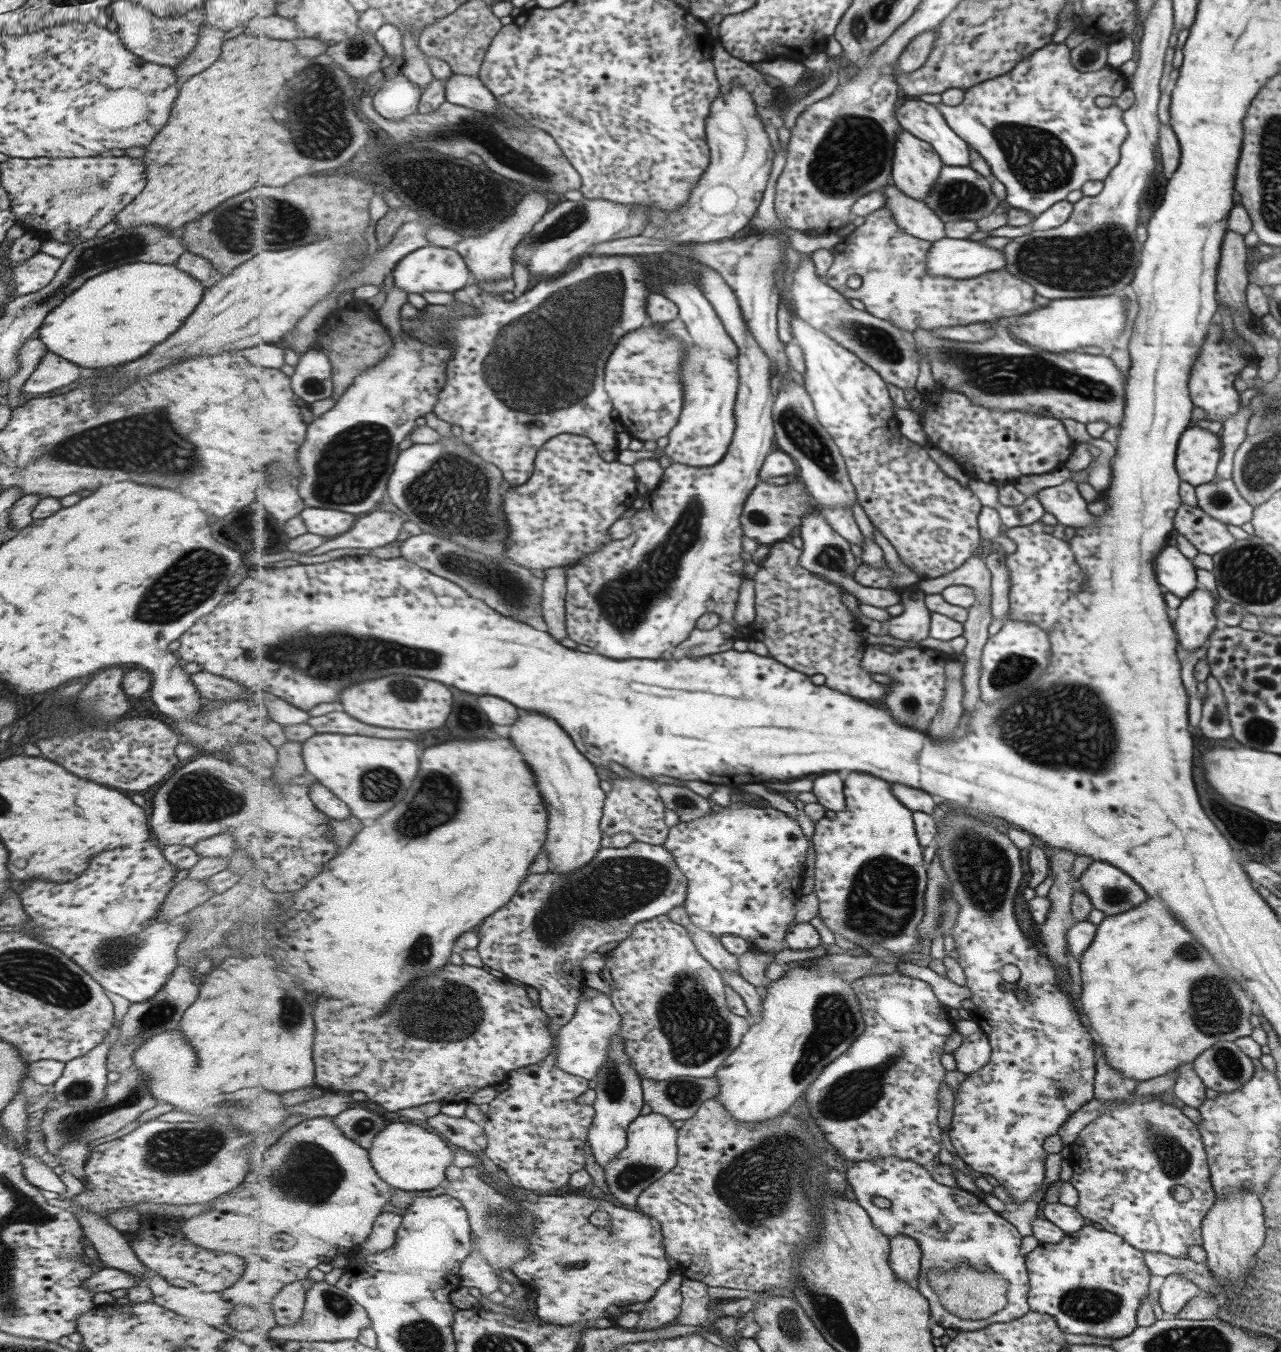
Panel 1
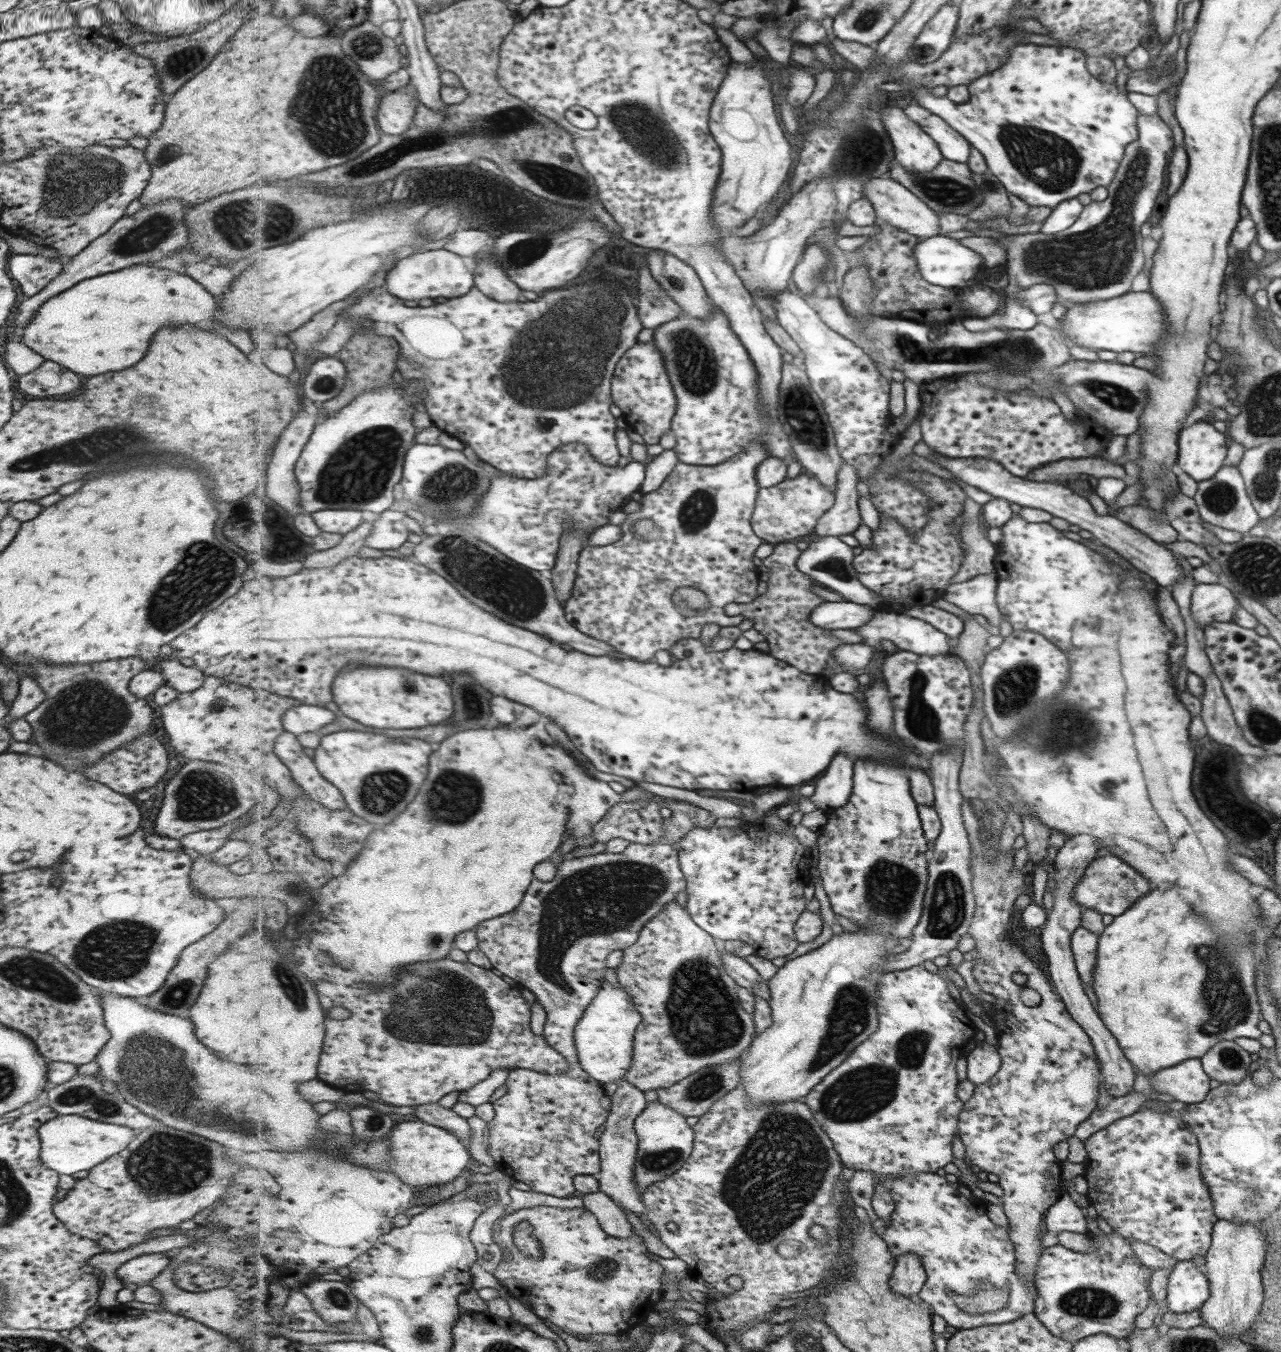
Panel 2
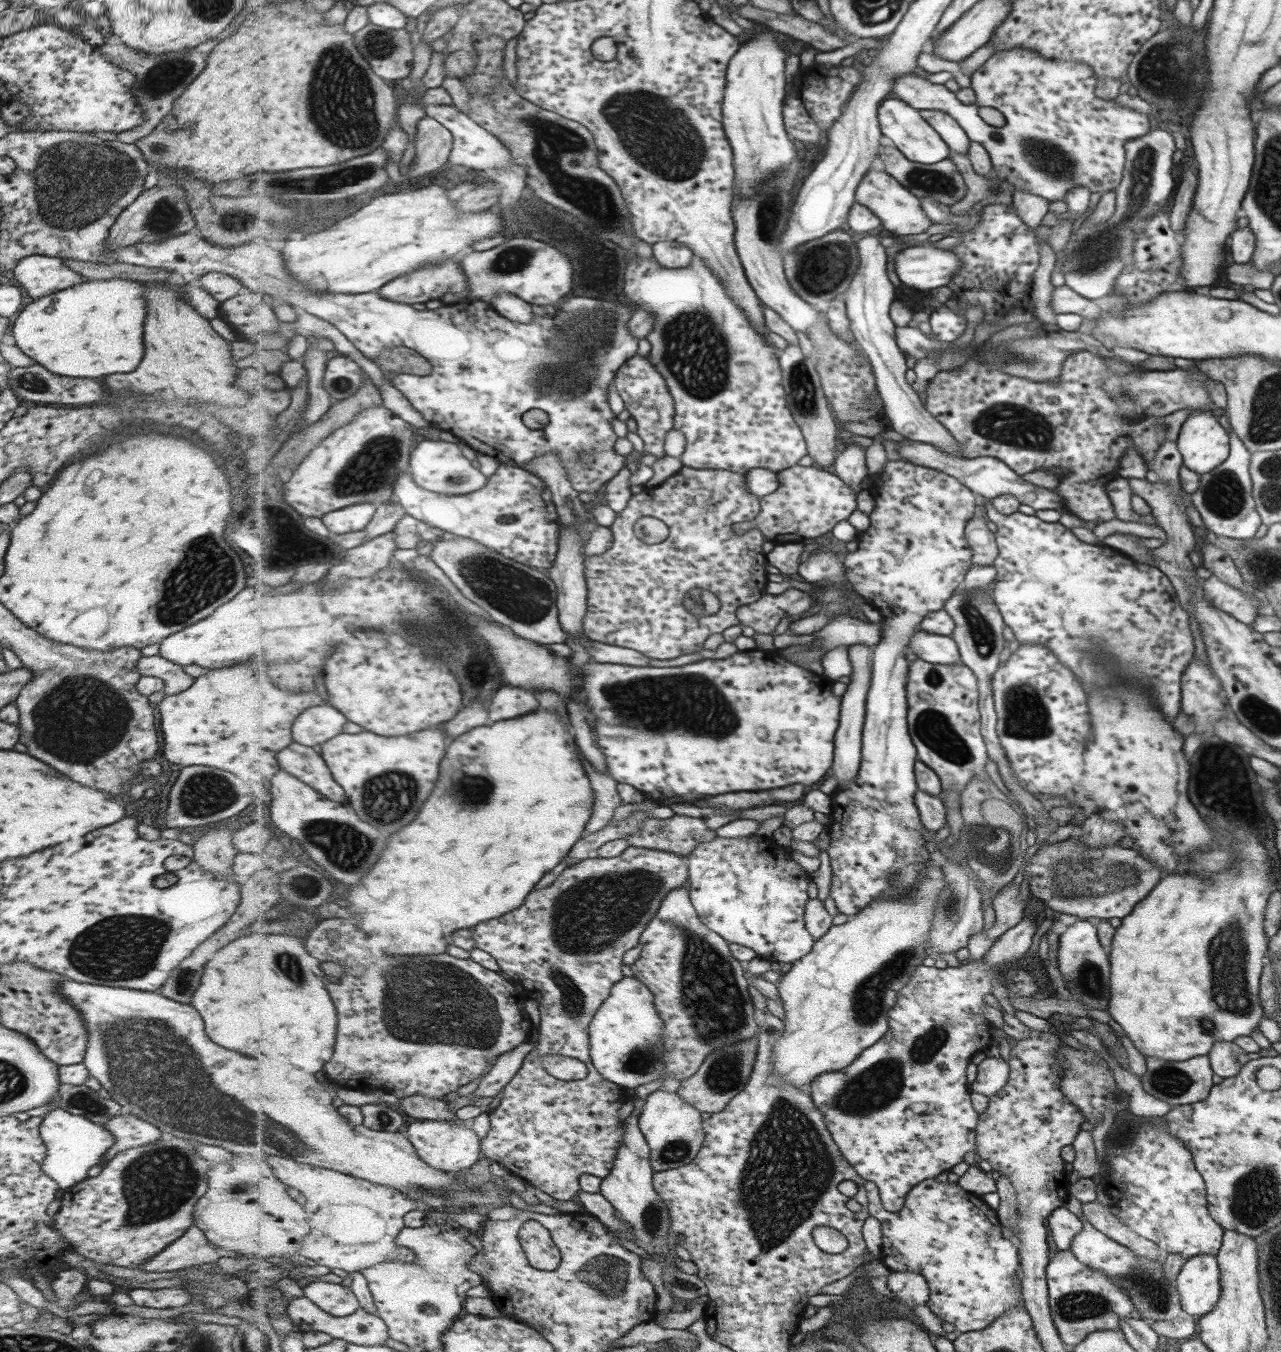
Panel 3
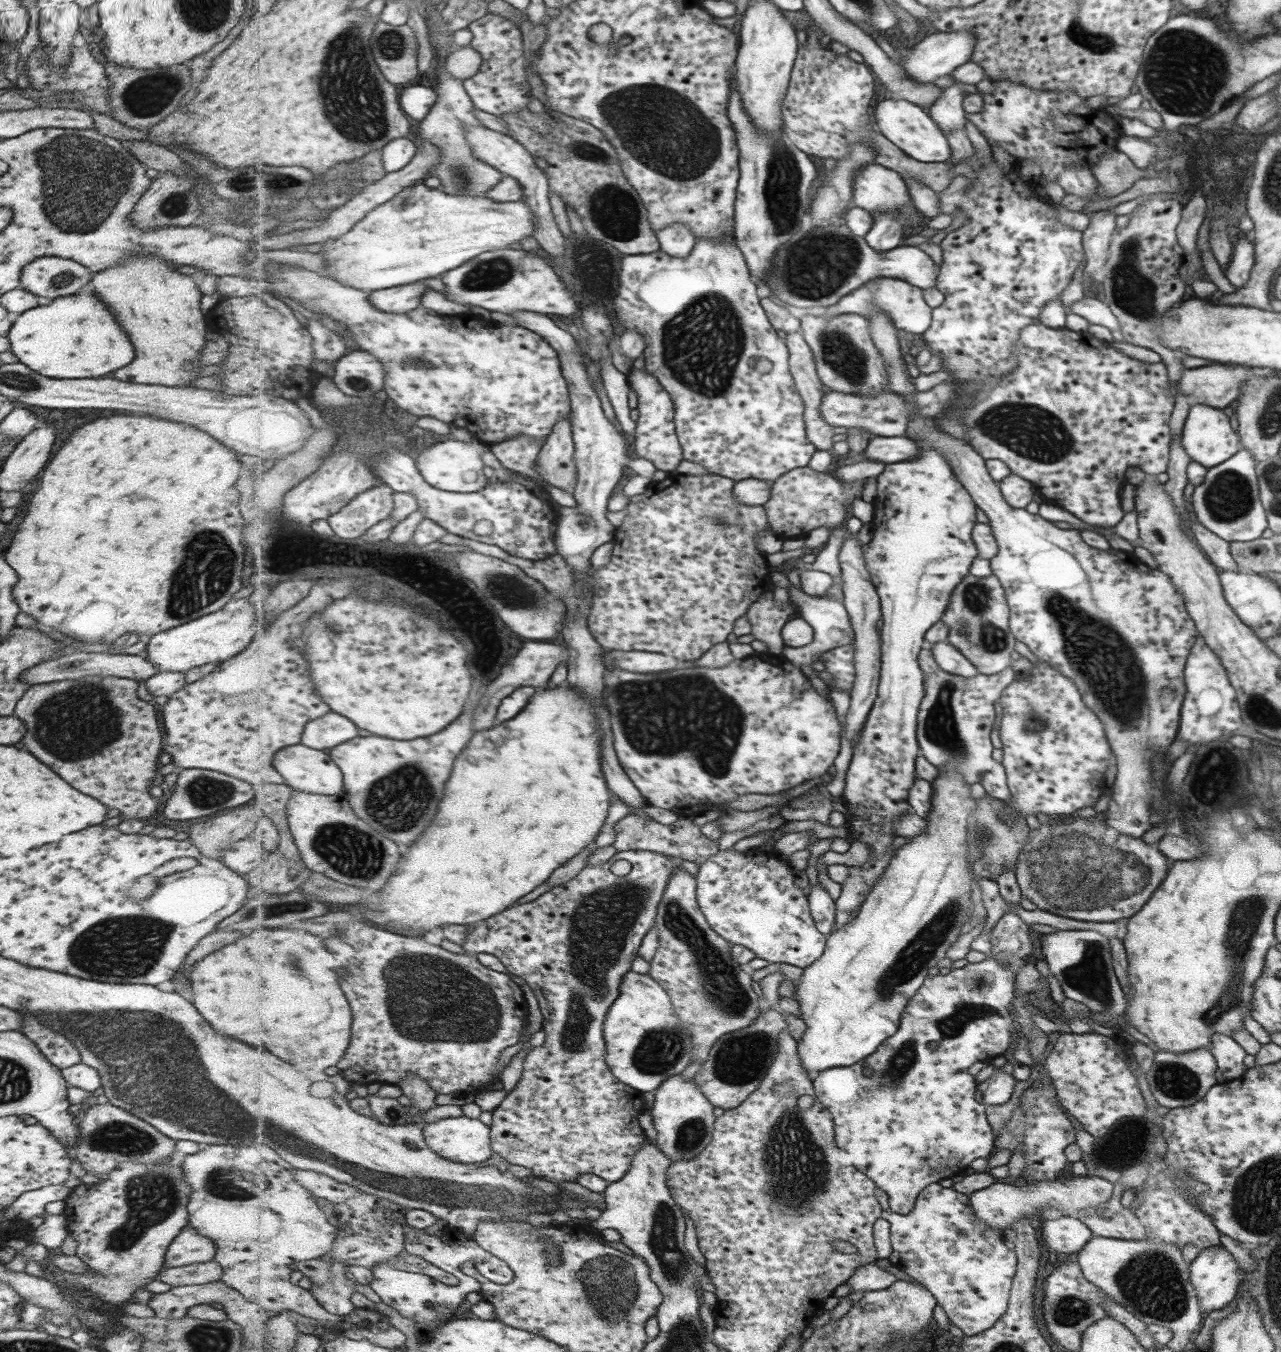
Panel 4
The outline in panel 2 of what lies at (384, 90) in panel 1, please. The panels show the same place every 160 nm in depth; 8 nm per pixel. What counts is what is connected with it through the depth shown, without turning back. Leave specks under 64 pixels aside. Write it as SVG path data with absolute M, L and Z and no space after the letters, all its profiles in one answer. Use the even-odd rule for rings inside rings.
M406 87L389 91L381 101L378 121L384 134L401 136L414 125L417 114L416 98L406 91Z

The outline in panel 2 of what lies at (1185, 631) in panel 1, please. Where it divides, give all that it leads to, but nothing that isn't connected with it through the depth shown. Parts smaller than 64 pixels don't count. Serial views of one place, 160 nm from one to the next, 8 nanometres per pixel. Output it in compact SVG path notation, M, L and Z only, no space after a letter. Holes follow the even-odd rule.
M1224 583L1194 585L1191 593L1190 611L1200 629L1210 622L1227 622L1239 607L1237 598Z

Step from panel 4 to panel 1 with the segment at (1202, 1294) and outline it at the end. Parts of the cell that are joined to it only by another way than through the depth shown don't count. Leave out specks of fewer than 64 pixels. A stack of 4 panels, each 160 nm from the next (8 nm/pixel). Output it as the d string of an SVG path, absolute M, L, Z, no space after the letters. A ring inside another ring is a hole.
M1171 1274L1165 1277L1159 1288L1158 1303L1165 1317L1170 1317L1200 1293L1199 1288L1189 1282L1185 1275Z

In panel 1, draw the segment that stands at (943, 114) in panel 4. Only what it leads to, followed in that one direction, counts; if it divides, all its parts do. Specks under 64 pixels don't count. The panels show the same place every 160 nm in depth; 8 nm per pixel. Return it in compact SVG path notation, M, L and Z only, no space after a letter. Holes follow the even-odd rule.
M909 99L898 108L897 118L903 129L930 143L943 165L969 166L969 146L947 126L937 105Z

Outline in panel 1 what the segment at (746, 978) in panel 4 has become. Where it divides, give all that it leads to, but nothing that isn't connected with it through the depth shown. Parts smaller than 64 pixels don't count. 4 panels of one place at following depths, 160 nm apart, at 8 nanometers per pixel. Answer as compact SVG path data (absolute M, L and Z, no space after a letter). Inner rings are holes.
M669 914L661 917L655 917L653 920L640 922L629 939L625 939L617 944L617 948L607 954L607 964L603 969L603 978L613 988L611 998L617 1010L623 1015L623 1030L621 1036L627 1044L627 1054L635 1058L635 1070L639 1070L639 1077L643 1079L663 1081L677 1077L695 1077L695 1078L713 1078L717 1075L719 1066L723 1065L726 1060L739 1048L743 1042L743 1037L749 1032L753 1025L753 1019L742 1017L735 1014L727 1004L726 979L723 978L722 972L714 967L698 949L695 939L691 936L690 927L681 926L671 920Z

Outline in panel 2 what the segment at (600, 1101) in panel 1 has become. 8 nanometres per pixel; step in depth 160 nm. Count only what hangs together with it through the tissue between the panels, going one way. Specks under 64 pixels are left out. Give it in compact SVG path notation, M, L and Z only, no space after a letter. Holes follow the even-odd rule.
M625 1080L617 1082L610 1089L609 1096L611 1099L610 1115L603 1133L600 1135L602 1144L599 1149L602 1158L602 1169L598 1175L600 1190L608 1194L615 1202L618 1202L623 1209L629 1210L637 1216L647 1215L646 1202L643 1200L640 1186L635 1181L640 1143L635 1125L636 1118L646 1109L649 1103L645 1100L643 1090Z

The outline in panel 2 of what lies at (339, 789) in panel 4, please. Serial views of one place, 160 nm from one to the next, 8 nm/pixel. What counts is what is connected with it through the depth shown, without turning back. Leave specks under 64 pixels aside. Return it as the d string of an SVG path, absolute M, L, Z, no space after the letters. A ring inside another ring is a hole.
M285 731L275 743L274 759L283 761L292 772L293 778L302 789L309 794L310 798L319 804L323 804L329 810L345 810L348 803L338 786L329 782L318 769L313 756L306 753L306 748L297 740L297 735Z

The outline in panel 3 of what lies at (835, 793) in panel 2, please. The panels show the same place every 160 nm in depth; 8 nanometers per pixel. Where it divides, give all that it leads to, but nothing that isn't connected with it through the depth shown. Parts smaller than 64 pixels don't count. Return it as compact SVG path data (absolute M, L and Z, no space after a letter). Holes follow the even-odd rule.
M854 644L850 647L850 659L853 665L853 674L848 683L847 692L843 698L843 722L839 728L839 738L837 738L837 748L835 748L835 766L833 772L841 780L839 790L843 790L850 782L853 782L859 774L862 765L863 752L863 729L866 723L867 697L872 685L873 678L873 648L866 644Z

